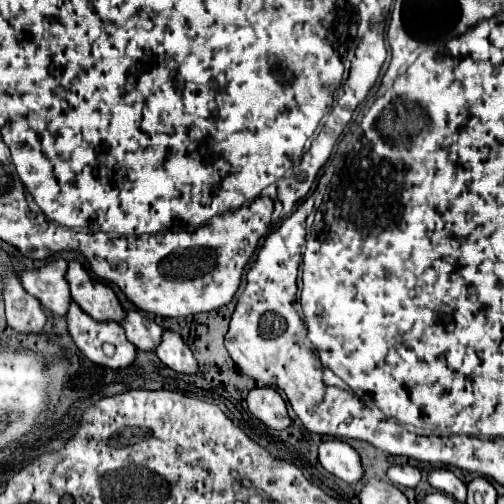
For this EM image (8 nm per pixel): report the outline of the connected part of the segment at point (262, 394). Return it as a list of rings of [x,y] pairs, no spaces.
[[[256,386],[248,394],[248,410],[274,430],[284,430],[290,424],[286,402],[272,386]]]

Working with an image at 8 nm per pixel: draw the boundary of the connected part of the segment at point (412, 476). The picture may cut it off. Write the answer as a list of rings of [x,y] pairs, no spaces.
[[[396,464],[396,466],[390,466],[388,468],[388,478],[392,484],[396,486],[406,486],[406,488],[414,488],[422,474],[416,466],[410,466],[410,464]]]

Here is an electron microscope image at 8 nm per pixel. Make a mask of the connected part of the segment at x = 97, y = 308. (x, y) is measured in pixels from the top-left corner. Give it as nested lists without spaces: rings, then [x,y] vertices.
[[[80,260],[68,262],[66,280],[76,304],[94,320],[122,320],[122,306],[114,290],[106,282],[94,280]]]

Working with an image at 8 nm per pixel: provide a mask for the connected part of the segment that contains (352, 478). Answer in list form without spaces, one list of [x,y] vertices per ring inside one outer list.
[[[326,440],[320,444],[318,452],[320,452],[320,464],[336,478],[342,478],[344,482],[356,482],[362,478],[364,470],[360,464],[360,456],[348,442]]]

